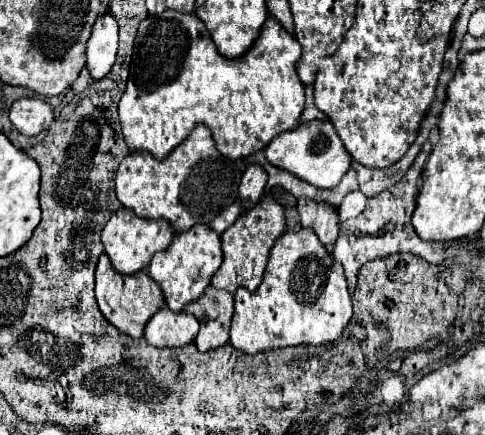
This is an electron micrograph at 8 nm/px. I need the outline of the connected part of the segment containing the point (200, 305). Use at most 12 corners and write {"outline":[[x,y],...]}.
{"outline":[[209,286],[185,312],[201,324],[201,352],[229,342],[233,294]]}

